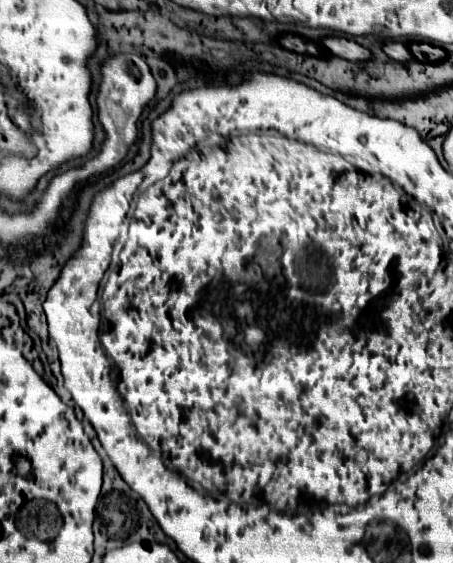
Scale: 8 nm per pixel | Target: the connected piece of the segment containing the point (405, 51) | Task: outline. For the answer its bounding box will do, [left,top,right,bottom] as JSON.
[383,42,413,62]

